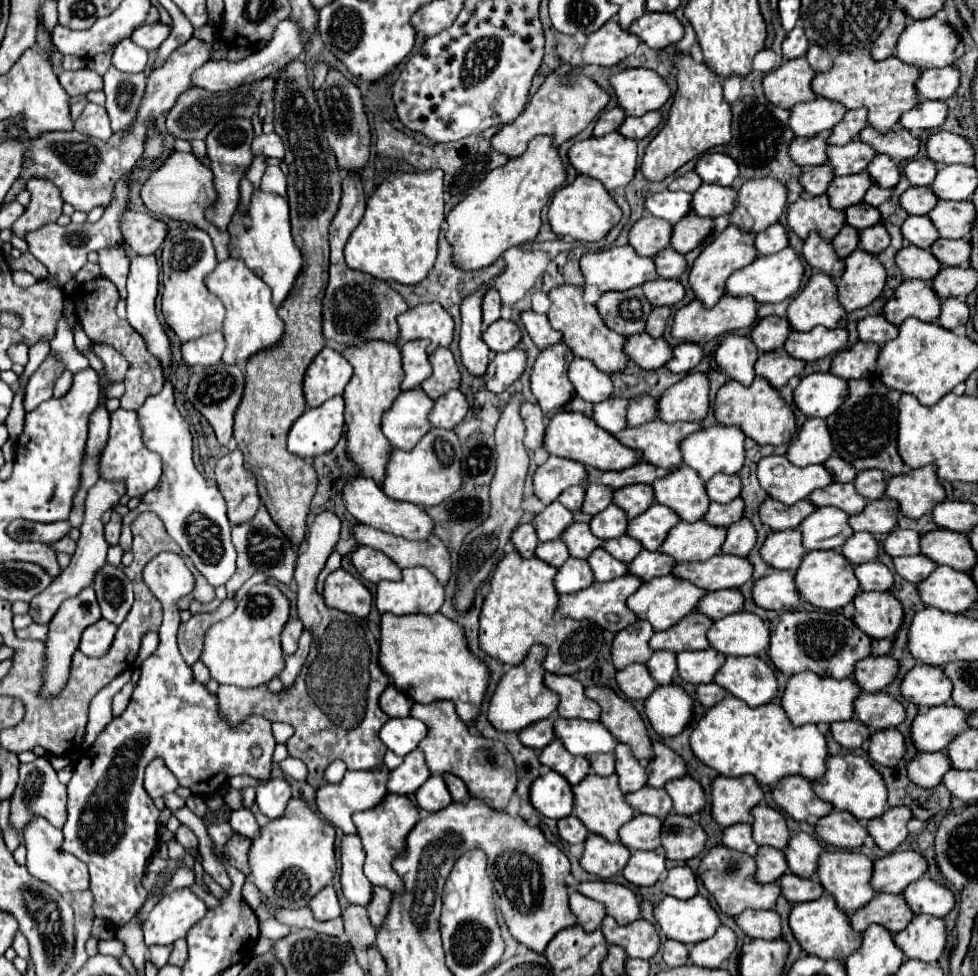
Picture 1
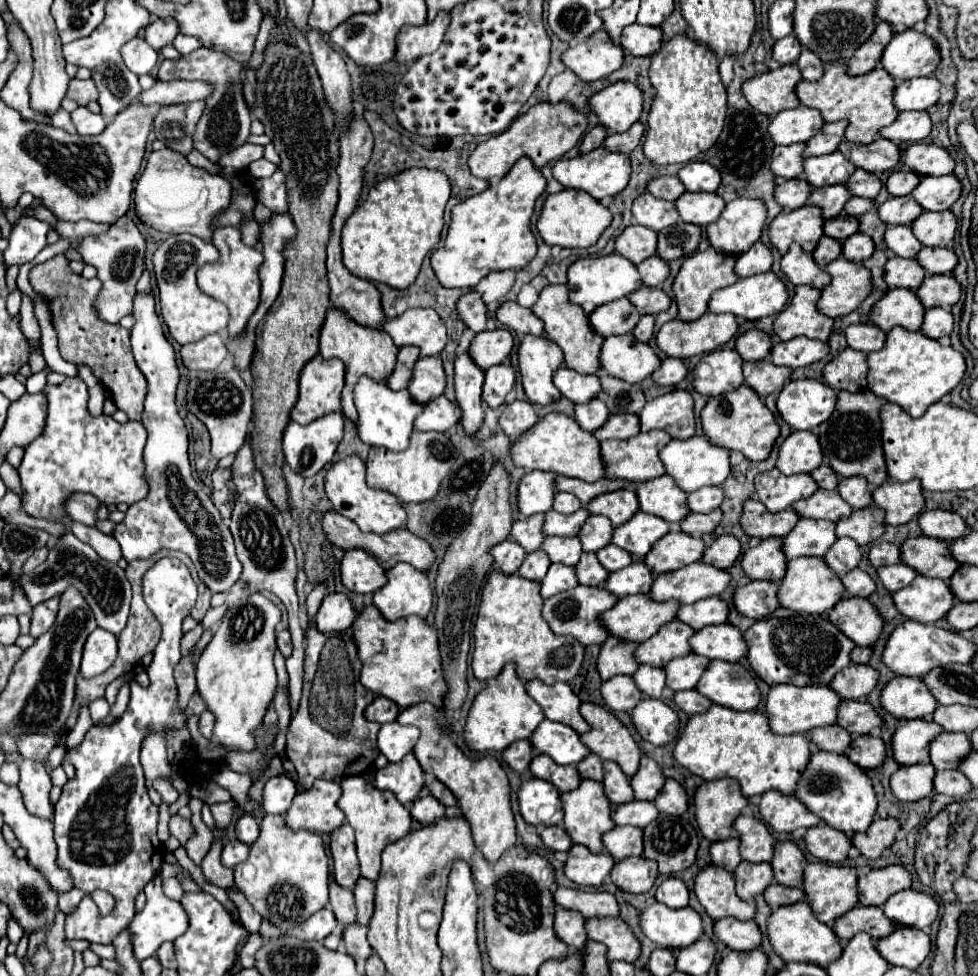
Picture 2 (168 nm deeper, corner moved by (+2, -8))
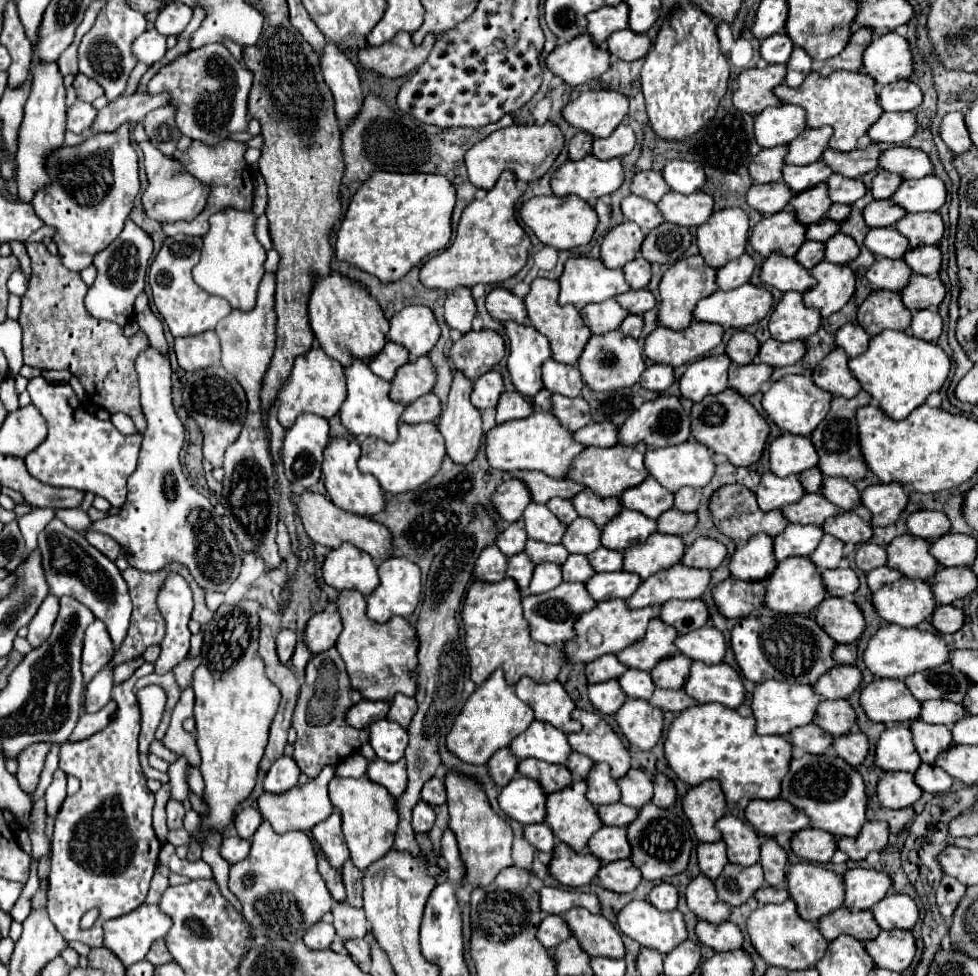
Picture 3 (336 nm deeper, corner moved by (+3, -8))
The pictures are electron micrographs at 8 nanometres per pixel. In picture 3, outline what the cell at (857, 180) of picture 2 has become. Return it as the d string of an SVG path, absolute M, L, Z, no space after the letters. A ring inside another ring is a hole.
M829 176L829 200L837 204L853 204L865 194L865 186L859 178L845 178L845 176Z

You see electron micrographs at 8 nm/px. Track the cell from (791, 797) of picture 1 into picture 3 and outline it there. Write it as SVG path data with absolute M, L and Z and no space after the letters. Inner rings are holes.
M751 800L745 808L745 818L763 836L775 836L779 832L799 832L809 826L809 818L793 808L793 804L775 800Z

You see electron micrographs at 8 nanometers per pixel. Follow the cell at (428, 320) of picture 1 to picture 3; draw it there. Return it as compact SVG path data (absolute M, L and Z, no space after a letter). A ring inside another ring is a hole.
M405 306L391 318L389 340L409 350L409 360L425 356L437 342L441 330L427 306Z

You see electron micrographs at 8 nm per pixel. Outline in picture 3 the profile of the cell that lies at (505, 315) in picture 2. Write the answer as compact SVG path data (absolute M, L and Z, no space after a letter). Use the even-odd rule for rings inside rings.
M493 288L487 294L487 310L491 314L491 318L505 322L505 320L513 320L519 324L525 324L527 316L525 316L525 304L523 298L515 296L513 292L509 292L507 288Z

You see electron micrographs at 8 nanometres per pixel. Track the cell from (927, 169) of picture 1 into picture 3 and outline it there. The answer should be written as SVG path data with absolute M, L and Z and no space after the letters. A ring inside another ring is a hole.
M879 170L871 182L871 192L873 192L873 198L877 200L885 200L885 198L891 198L893 196L893 190L897 190L897 186L903 182L901 176L897 174L891 174L891 172L885 172L885 170Z

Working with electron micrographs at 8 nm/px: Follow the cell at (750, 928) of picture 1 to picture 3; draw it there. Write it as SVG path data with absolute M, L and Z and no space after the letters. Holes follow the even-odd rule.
M699 920L695 926L695 934L703 946L713 948L715 952L725 952L725 950L737 950L743 944L743 934L741 930L731 924L731 922L721 922L721 924L711 924L705 920Z

